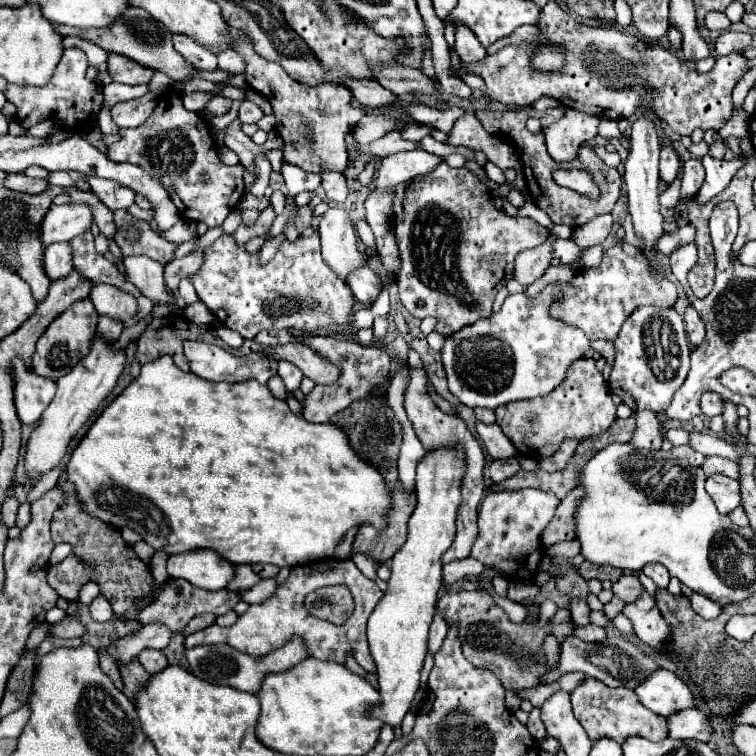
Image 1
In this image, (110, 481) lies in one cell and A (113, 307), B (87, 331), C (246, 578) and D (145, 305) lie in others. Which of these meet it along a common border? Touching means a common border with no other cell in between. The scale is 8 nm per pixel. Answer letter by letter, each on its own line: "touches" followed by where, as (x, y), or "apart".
A: apart
B: apart
C: touches (242, 563)
D: apart

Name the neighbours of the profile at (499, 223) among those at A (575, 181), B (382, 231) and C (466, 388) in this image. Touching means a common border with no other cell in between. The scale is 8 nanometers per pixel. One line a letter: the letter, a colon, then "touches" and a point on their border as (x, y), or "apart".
A: apart
B: touches (395, 239)
C: touches (469, 324)

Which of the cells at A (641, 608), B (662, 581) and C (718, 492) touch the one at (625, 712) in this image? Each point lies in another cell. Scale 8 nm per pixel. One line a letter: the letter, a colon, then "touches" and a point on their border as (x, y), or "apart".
A: apart
B: apart
C: apart

